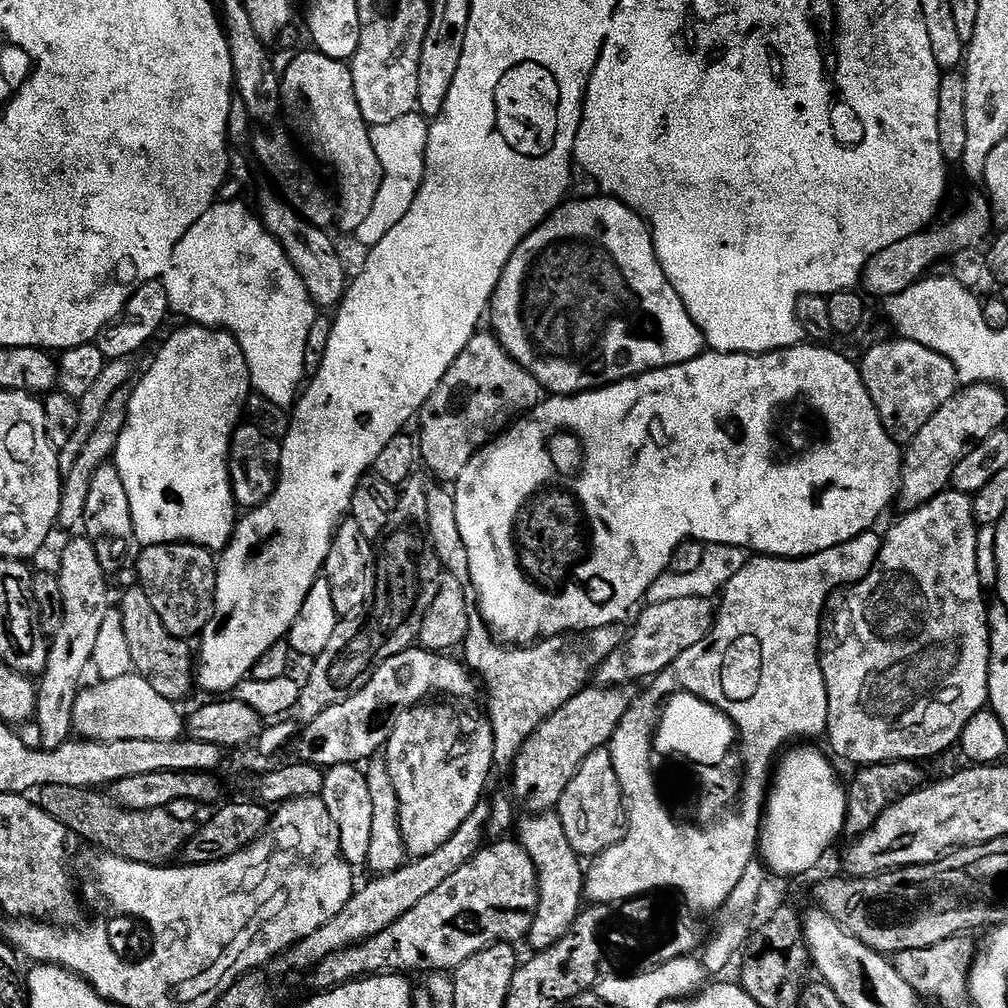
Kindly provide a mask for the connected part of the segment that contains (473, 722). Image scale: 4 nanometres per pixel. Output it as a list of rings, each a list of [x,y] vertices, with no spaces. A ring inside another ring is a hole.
[[[436,702],[407,708],[395,717],[390,724],[386,745],[388,770],[400,807],[400,834],[404,839],[404,851],[412,858],[434,854],[438,846],[442,846],[456,833],[462,822],[473,819],[475,812],[472,811],[484,796],[488,775],[494,772],[494,738],[487,719],[483,715],[471,716],[468,712],[432,703]]]

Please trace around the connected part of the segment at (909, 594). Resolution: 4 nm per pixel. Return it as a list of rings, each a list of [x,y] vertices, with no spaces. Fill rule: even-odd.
[[[945,490],[939,492],[930,502],[926,502],[920,508],[915,508],[913,512],[905,512],[899,517],[901,520],[893,526],[887,533],[883,533],[880,542],[880,553],[866,578],[862,578],[857,584],[847,585],[832,593],[828,598],[823,617],[820,621],[820,665],[824,671],[824,681],[826,682],[826,694],[828,695],[828,730],[826,740],[832,743],[832,748],[844,760],[849,760],[855,766],[867,766],[869,764],[887,764],[889,760],[911,760],[913,762],[924,762],[927,756],[940,756],[947,748],[955,749],[957,747],[962,730],[974,714],[985,711],[988,704],[988,659],[990,658],[990,646],[988,645],[988,608],[984,604],[984,588],[980,585],[980,573],[982,567],[978,558],[978,540],[976,533],[978,525],[974,514],[972,513],[972,496],[966,492],[957,492],[955,490]]]

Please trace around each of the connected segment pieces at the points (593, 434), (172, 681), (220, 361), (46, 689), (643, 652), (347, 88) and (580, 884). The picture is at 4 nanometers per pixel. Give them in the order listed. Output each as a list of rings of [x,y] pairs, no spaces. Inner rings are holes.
[[[797,346],[795,348],[780,348],[776,352],[761,352],[758,356],[752,356],[748,352],[714,352],[705,351],[698,358],[694,358],[685,364],[670,366],[669,368],[656,368],[653,372],[644,372],[641,376],[632,376],[629,380],[620,380],[617,384],[605,384],[602,388],[593,388],[590,392],[578,392],[574,396],[553,396],[541,399],[540,403],[531,412],[519,417],[507,430],[499,433],[495,438],[489,439],[488,443],[480,449],[476,455],[466,462],[466,470],[454,481],[454,495],[456,498],[456,514],[458,516],[458,534],[462,534],[462,542],[466,548],[468,560],[468,579],[470,588],[476,591],[475,603],[480,609],[482,618],[488,626],[488,631],[497,640],[508,646],[527,646],[537,640],[543,640],[545,636],[560,636],[564,632],[589,632],[602,626],[620,624],[628,616],[628,611],[635,606],[639,600],[647,597],[652,583],[669,571],[668,563],[674,554],[674,550],[684,540],[699,540],[701,544],[729,544],[735,548],[743,548],[752,554],[761,556],[783,556],[785,560],[798,560],[802,556],[813,556],[822,550],[830,550],[842,542],[850,542],[858,534],[875,529],[876,519],[887,510],[893,507],[898,496],[900,487],[900,466],[902,463],[902,448],[897,441],[893,440],[891,434],[882,426],[882,418],[866,390],[866,382],[862,382],[862,374],[855,363],[851,364],[840,352],[835,352],[828,346]],[[796,392],[808,392],[812,400],[816,400],[816,408],[828,416],[828,424],[832,424],[832,444],[828,448],[820,448],[820,452],[812,452],[808,460],[800,460],[800,464],[788,464],[788,468],[776,468],[772,460],[768,460],[768,420],[772,420],[772,408],[780,404],[780,400],[788,400],[788,396],[796,396]]]
[[[139,586],[125,590],[124,597],[118,604],[118,611],[122,614],[122,630],[126,630],[126,642],[130,646],[130,658],[135,675],[144,676],[146,682],[150,682],[150,686],[154,686],[154,690],[158,690],[158,694],[162,694],[162,698],[180,702],[180,699],[191,690],[192,684],[194,688],[194,652],[193,649],[192,652],[188,649],[189,641],[174,637],[170,631],[166,630],[166,626],[162,624],[162,620],[158,618],[154,607],[150,606],[146,594]]]
[[[184,326],[180,328],[160,348],[156,361],[144,372],[140,381],[135,381],[136,388],[131,389],[132,397],[128,403],[128,415],[124,418],[124,428],[116,438],[114,463],[122,478],[122,486],[126,486],[126,498],[130,500],[130,518],[132,519],[132,535],[140,546],[154,544],[196,544],[208,548],[213,554],[219,553],[228,544],[232,529],[238,519],[238,505],[232,495],[232,482],[228,479],[228,450],[232,447],[232,434],[241,423],[241,414],[245,411],[250,393],[253,391],[250,370],[246,362],[246,354],[242,354],[242,346],[238,346],[229,332],[223,328],[202,328]]]
[[[83,534],[77,536],[77,540],[72,540],[65,546],[64,553],[60,556],[59,607],[62,611],[59,613],[55,633],[50,640],[48,661],[38,677],[36,690],[34,723],[41,731],[40,747],[45,750],[62,746],[73,735],[72,715],[76,694],[82,688],[80,679],[84,676],[84,667],[87,669],[91,665],[98,626],[104,615],[110,611],[104,567],[98,562],[87,536]]]
[[[677,598],[675,602],[648,604],[645,609],[645,612],[637,618],[632,632],[630,628],[630,631],[625,635],[618,650],[614,650],[614,654],[610,654],[610,658],[606,662],[602,662],[598,673],[601,685],[624,686],[629,683],[627,680],[645,679],[644,681],[647,681],[658,675],[666,666],[670,666],[674,662],[674,658],[678,658],[678,654],[690,650],[690,646],[696,645],[697,642],[702,642],[702,638],[706,638],[706,634],[710,634],[712,623],[716,620],[714,604],[709,598]]]
[[[315,50],[297,52],[291,57],[288,69],[283,69],[280,81],[280,98],[283,111],[288,112],[292,124],[304,135],[306,143],[312,147],[312,152],[320,160],[332,164],[332,172],[336,175],[338,192],[338,228],[348,234],[355,233],[362,222],[366,222],[366,214],[370,214],[370,206],[374,206],[374,198],[378,198],[380,185],[380,163],[374,154],[370,125],[365,122],[360,113],[358,98],[354,94],[352,69],[343,60],[326,58],[326,54]]]
[[[555,811],[528,814],[525,817],[520,824],[518,843],[530,856],[530,862],[536,871],[536,910],[528,930],[526,944],[529,944],[532,950],[552,948],[572,929],[576,917],[582,911],[580,900],[585,899],[585,869],[582,867],[581,857],[577,856],[576,851],[570,846],[566,830]]]

